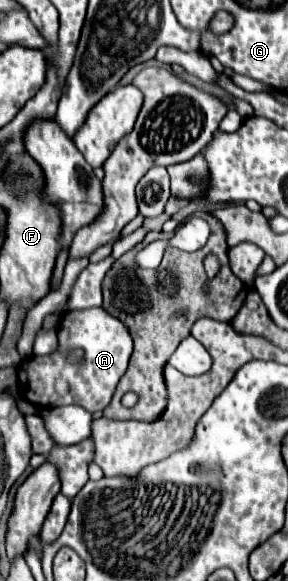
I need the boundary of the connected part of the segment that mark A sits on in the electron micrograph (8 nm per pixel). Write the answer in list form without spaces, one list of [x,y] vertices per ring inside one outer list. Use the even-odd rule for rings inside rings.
[[[104,308],[70,310],[60,320],[58,340],[60,340],[60,346],[56,352],[48,356],[32,356],[20,364],[18,380],[20,380],[22,396],[30,404],[36,404],[36,406],[40,404],[42,408],[78,404],[88,412],[104,410],[110,404],[114,390],[120,378],[124,376],[130,354],[132,354],[132,336],[128,328],[118,318],[110,316]],[[70,348],[80,348],[84,352],[82,362],[74,364],[66,358]],[[60,380],[68,384],[66,394],[60,394],[56,390],[56,384]]]

